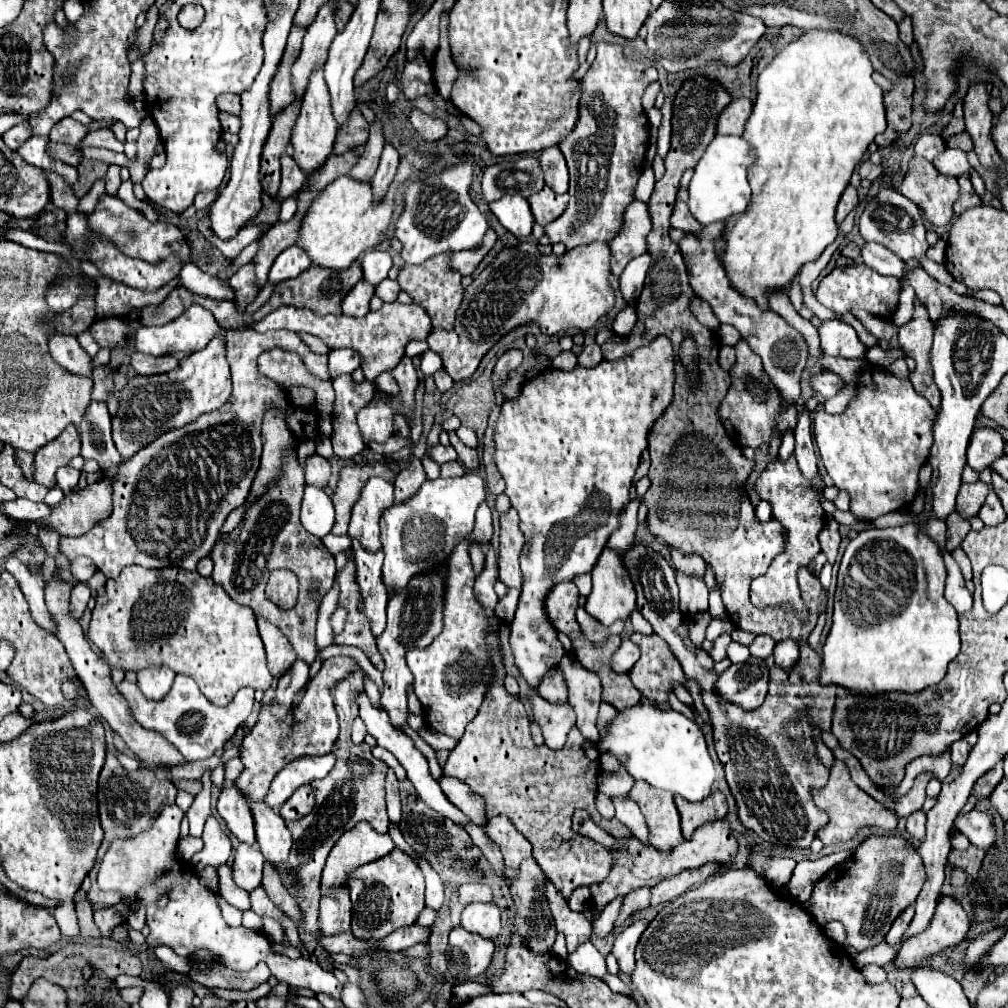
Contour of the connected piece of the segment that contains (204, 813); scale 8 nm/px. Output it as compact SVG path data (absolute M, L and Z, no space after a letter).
M205 772L205 776L201 778L201 782L203 782L203 790L195 796L195 802L193 802L193 806L189 808L189 812L187 812L187 820L189 820L189 834L191 836L201 836L201 832L203 832L203 824L205 824L205 818L211 814L211 806L209 806L209 802L211 802L211 780L209 780L209 772Z

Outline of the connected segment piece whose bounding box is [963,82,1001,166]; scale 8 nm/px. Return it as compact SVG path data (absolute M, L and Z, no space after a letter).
M985 82L971 84L965 96L965 130L971 134L975 152L983 166L997 166L1001 164L1001 156L991 138L991 110L989 110L991 94L985 88Z

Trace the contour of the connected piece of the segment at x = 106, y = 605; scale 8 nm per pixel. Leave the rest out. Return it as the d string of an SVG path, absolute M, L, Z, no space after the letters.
M141 566L125 568L119 578L107 580L107 594L97 598L93 608L93 618L89 624L89 640L101 650L105 660L123 668L125 672L137 672L147 666L169 666L177 674L191 676L201 692L217 706L227 706L233 696L243 688L251 686L255 690L267 690L273 676L269 674L265 648L257 630L255 614L249 606L233 602L233 598L217 586L211 578L203 578L197 572L181 568L161 568L147 570Z

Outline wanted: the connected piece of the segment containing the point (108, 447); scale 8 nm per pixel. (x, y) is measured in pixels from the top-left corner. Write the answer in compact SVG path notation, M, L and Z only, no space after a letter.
M91 402L87 410L85 422L79 426L81 434L81 456L93 458L99 462L101 470L107 470L121 462L121 454L117 452L111 438L111 416L107 406L101 402Z

